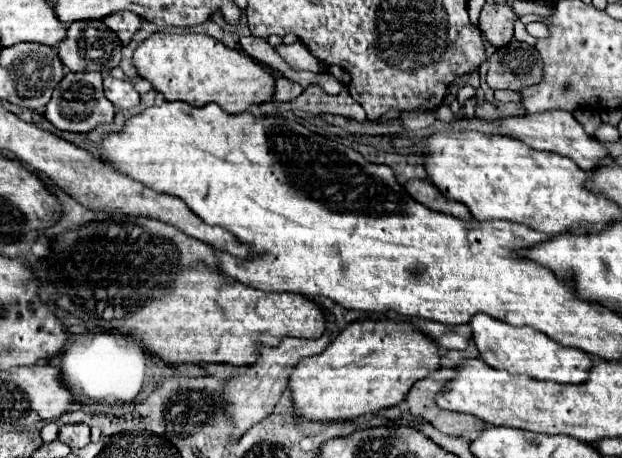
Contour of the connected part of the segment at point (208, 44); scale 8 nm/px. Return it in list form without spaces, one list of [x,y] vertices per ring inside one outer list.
[[[152,33],[136,47],[132,61],[140,77],[148,79],[166,101],[186,101],[196,107],[214,101],[226,113],[242,113],[250,105],[270,101],[274,93],[274,77],[268,67],[202,33]]]

